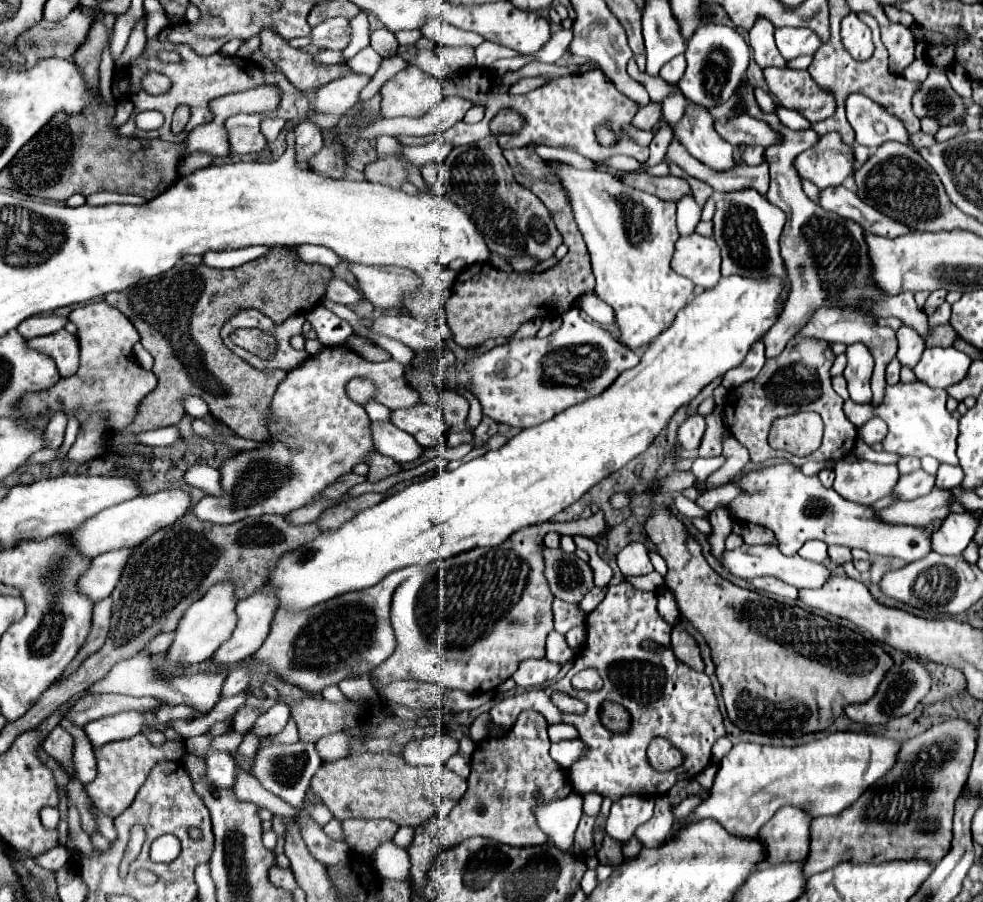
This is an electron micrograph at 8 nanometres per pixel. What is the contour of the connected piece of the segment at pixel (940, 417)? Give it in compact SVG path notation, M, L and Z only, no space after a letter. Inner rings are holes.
M898 383L894 387L886 387L886 395L880 407L872 407L870 403L858 404L848 399L843 404L846 417L857 427L878 416L888 425L888 435L882 441L884 451L892 451L898 455L912 457L936 457L940 463L958 463L956 457L956 437L958 437L958 419L950 415L946 409L948 393L944 389L930 389L928 385L918 383Z

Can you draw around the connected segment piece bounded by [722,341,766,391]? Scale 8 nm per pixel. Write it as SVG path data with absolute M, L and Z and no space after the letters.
M756 341L756 343L750 347L750 353L746 353L742 365L738 365L738 367L726 371L722 385L732 391L732 389L736 389L738 385L742 385L742 383L754 379L756 373L762 369L764 361L766 361L766 357L764 357L764 343L762 343L762 341Z

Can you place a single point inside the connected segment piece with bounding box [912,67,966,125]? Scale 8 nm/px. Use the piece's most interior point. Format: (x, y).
(936, 97)

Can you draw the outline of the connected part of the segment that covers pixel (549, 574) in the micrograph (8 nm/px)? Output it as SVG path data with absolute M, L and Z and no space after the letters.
M542 545L542 557L546 565L544 575L554 597L568 603L580 603L594 587L590 565L576 553L564 553L560 547L550 549Z

